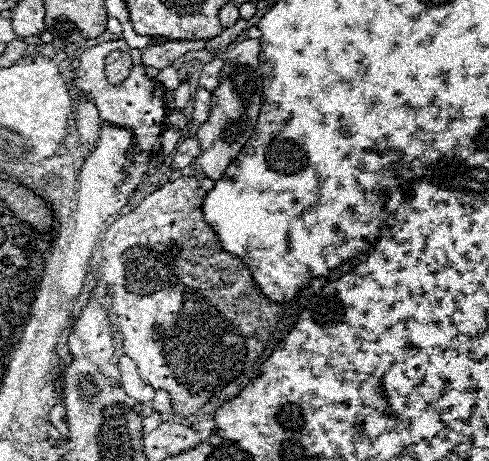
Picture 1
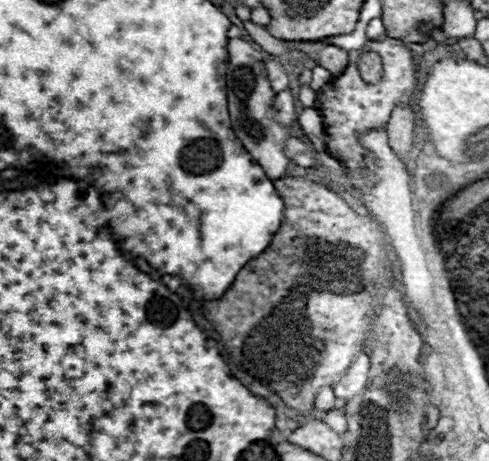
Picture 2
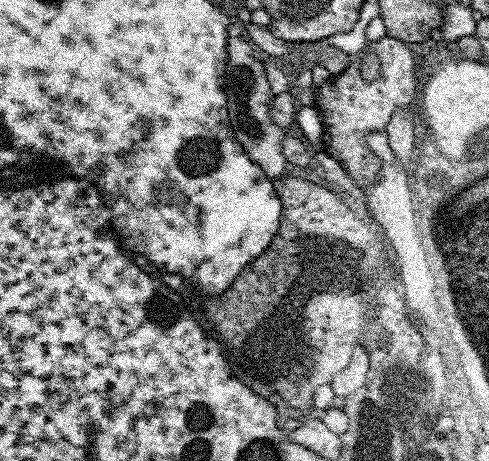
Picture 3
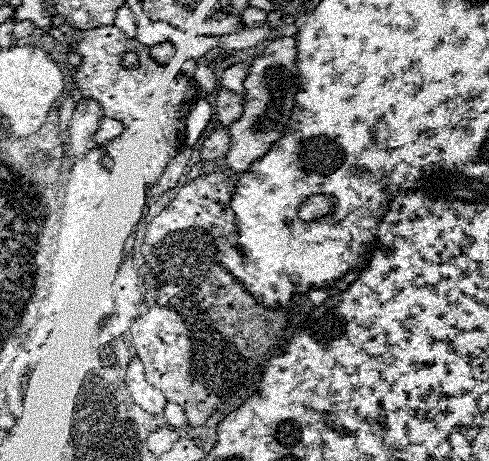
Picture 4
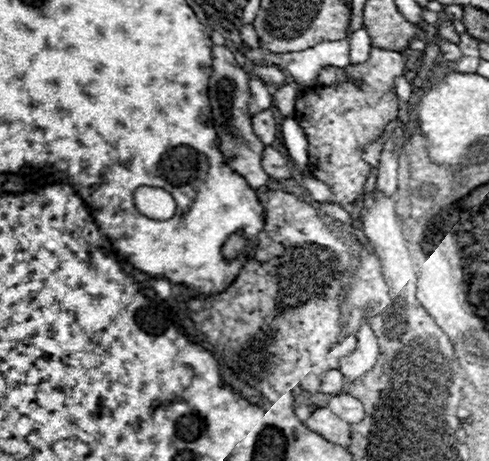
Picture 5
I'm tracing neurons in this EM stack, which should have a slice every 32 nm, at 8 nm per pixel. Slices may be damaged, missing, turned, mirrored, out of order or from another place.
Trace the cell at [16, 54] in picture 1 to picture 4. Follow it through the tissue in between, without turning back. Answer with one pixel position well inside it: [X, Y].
[23, 29]

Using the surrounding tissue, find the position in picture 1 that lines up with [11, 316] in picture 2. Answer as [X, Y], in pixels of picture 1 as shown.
[477, 316]

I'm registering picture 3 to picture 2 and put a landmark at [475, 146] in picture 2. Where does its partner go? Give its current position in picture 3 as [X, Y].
[475, 146]

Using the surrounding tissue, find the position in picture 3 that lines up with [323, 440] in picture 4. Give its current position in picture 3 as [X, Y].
[164, 425]

